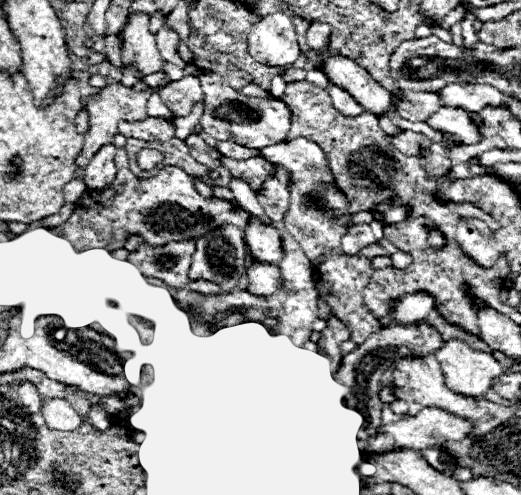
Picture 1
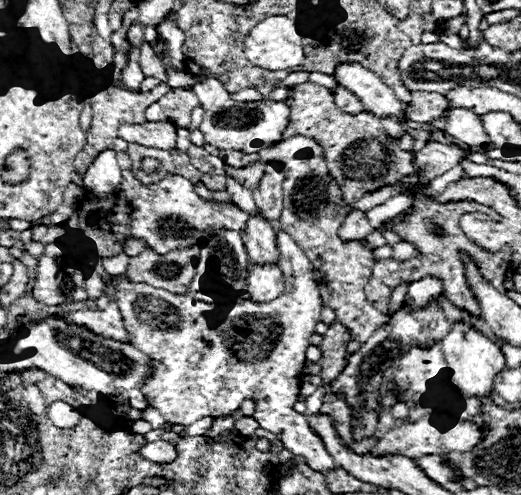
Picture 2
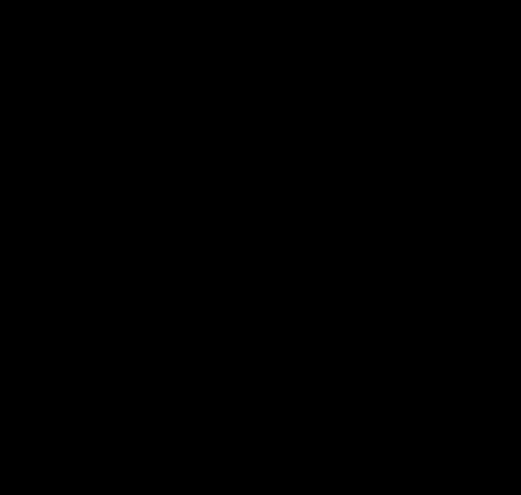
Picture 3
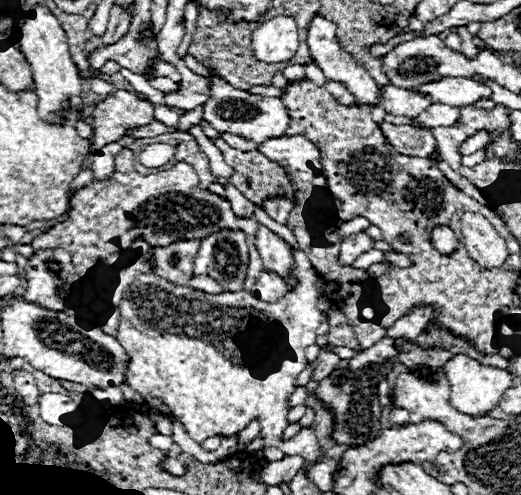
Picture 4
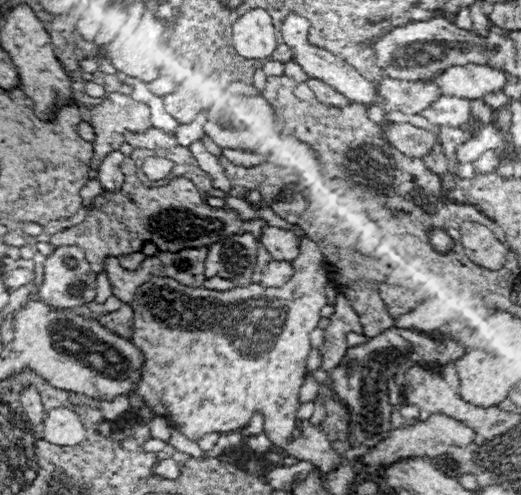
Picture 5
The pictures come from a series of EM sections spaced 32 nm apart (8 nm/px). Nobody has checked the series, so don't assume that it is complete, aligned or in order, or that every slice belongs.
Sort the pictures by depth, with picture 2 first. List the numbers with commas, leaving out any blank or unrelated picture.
2, 1, 5, 4

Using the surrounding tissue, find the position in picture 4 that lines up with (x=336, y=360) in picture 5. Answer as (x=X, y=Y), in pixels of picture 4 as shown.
(x=330, y=372)

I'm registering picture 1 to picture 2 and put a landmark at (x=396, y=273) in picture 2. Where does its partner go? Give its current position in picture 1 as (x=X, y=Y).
(x=394, y=282)

